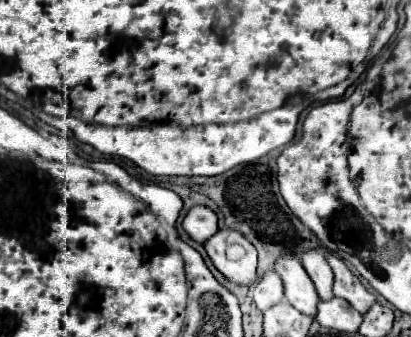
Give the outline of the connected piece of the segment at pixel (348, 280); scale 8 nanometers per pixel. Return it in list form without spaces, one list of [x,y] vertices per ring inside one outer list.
[[[318,248],[326,254],[326,260],[330,262],[330,268],[334,272],[334,296],[340,296],[344,300],[348,300],[360,314],[364,314],[372,302],[374,296],[362,286],[362,282],[348,270],[348,266],[344,264],[344,260],[340,260],[338,256],[330,256],[326,252],[326,248]]]

